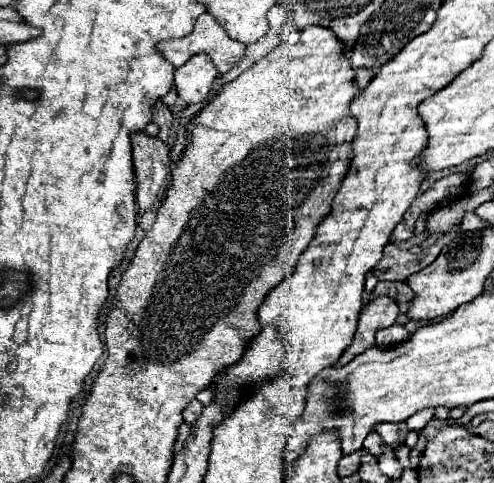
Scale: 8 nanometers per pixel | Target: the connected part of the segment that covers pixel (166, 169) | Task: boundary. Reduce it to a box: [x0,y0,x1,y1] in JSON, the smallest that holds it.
[132,132,172,214]

